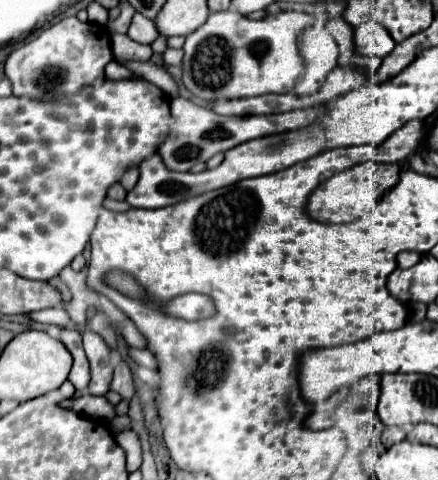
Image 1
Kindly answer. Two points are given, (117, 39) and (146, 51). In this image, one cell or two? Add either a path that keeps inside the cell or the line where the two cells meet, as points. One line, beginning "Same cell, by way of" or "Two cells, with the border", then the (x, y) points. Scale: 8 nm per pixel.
Same cell, by way of (131, 46)

